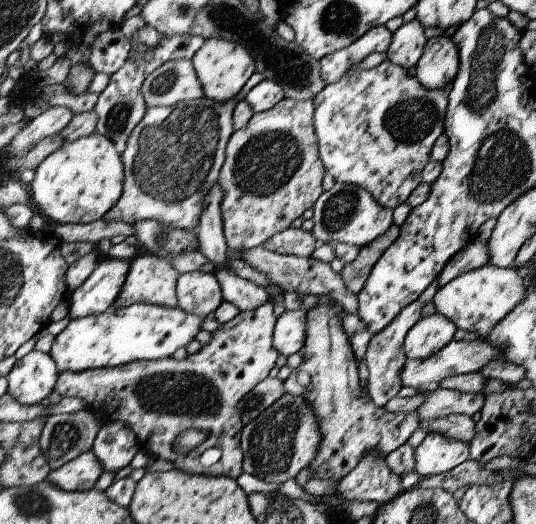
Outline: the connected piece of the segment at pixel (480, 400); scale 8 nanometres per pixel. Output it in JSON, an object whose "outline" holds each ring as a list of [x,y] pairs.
{"outline":[[[438,388],[425,396],[422,405],[416,410],[423,430],[428,430],[428,424],[432,420],[451,413],[472,417],[483,408],[486,401],[483,393],[462,393],[455,389]]]}

